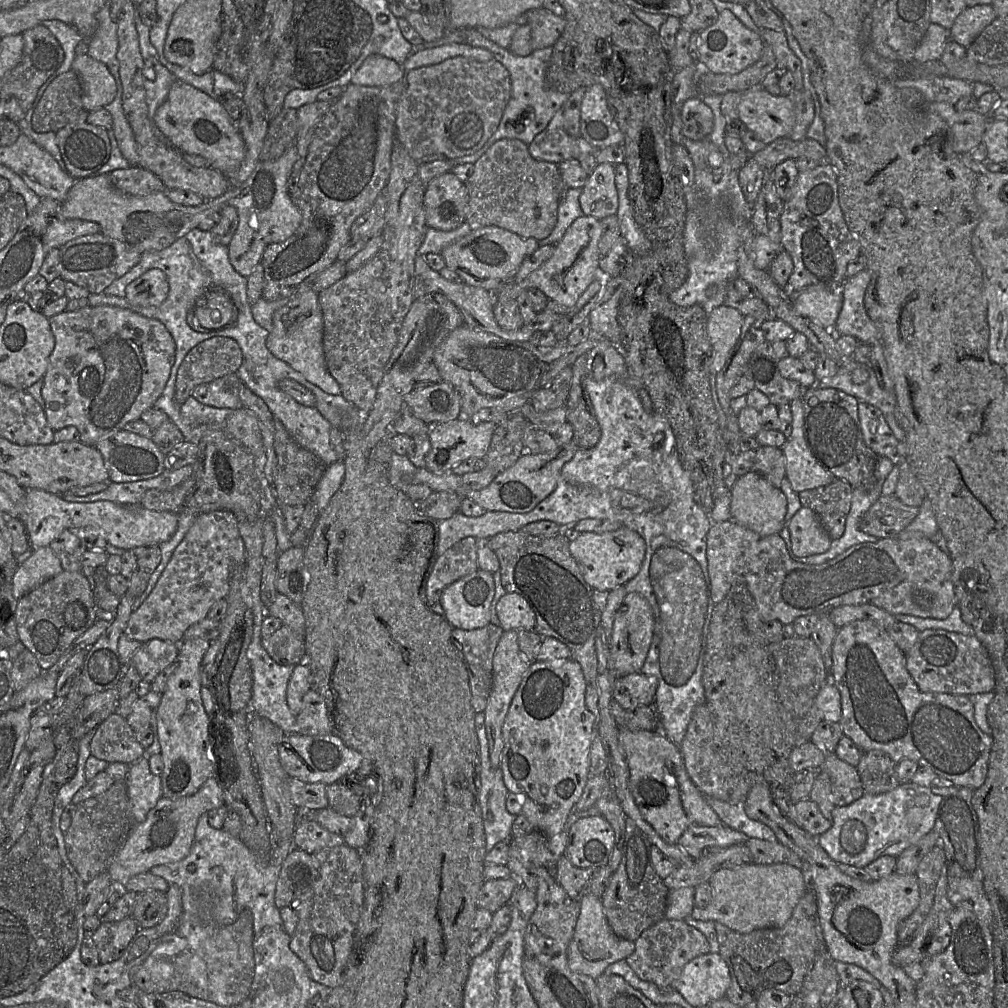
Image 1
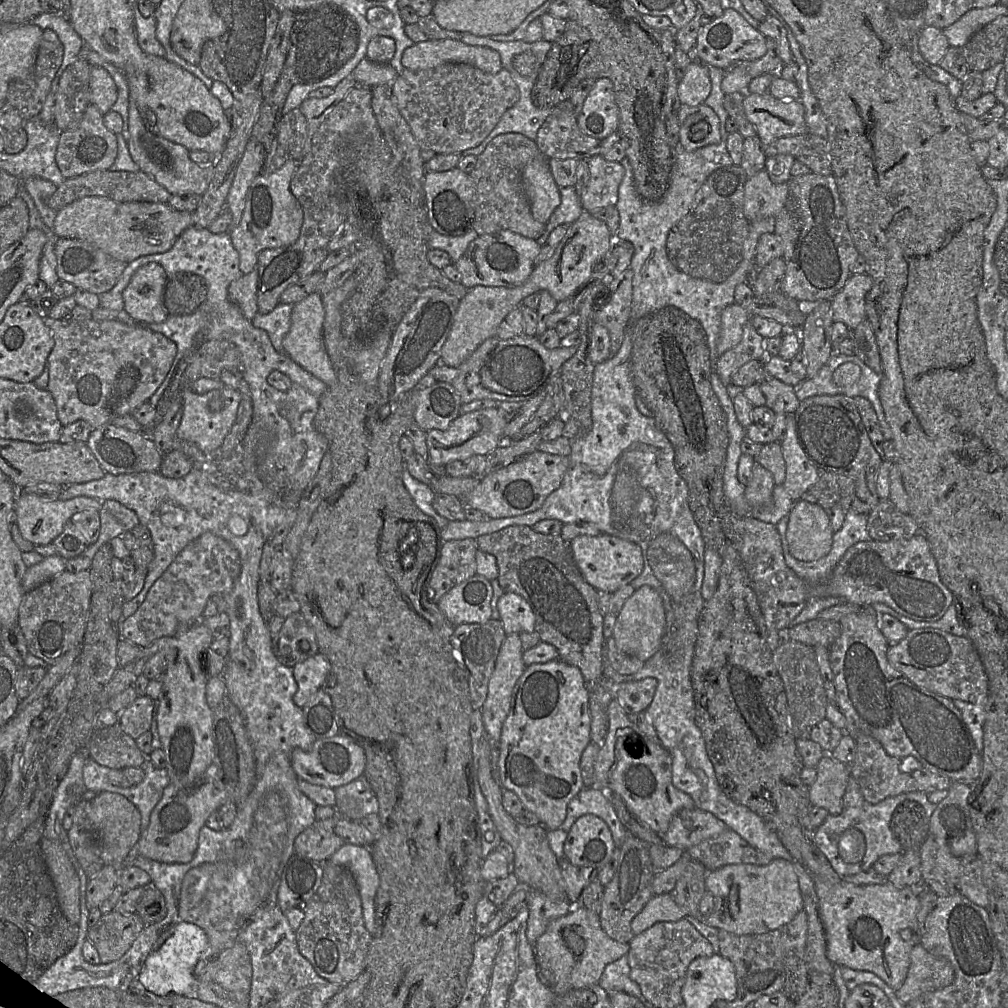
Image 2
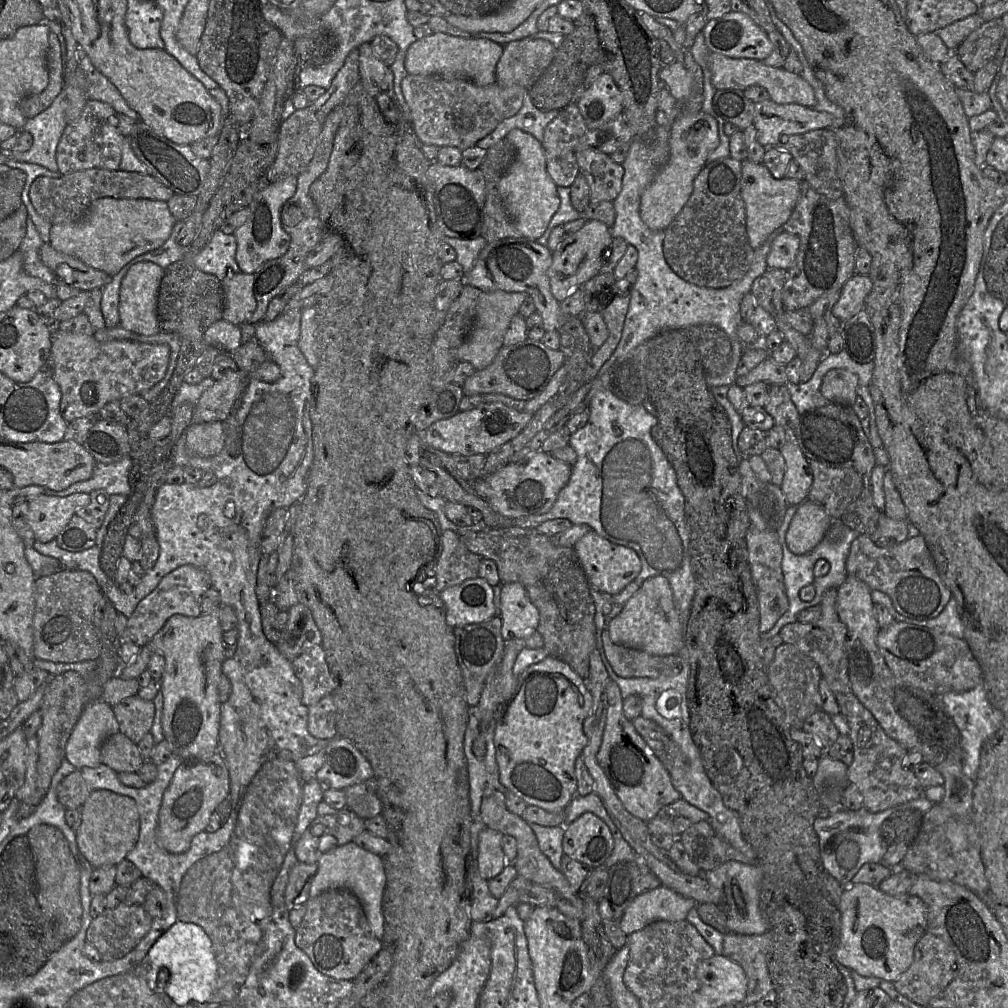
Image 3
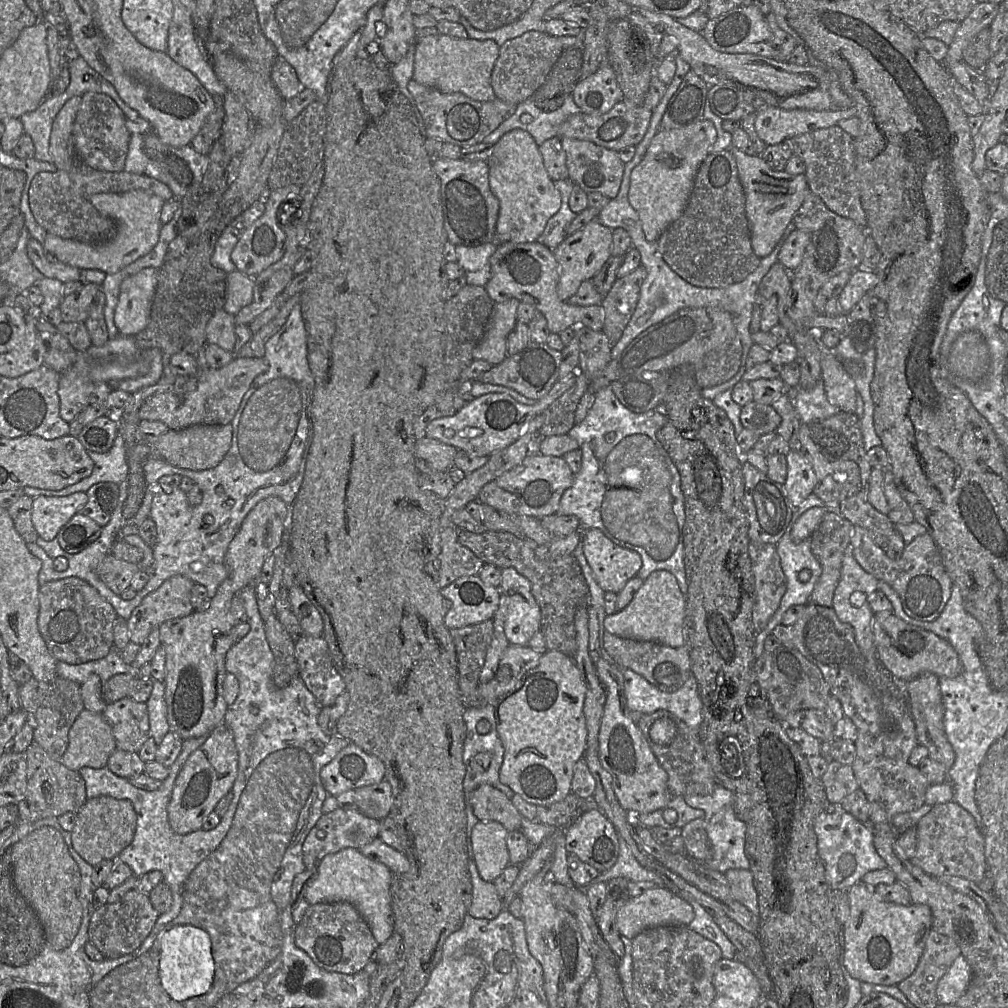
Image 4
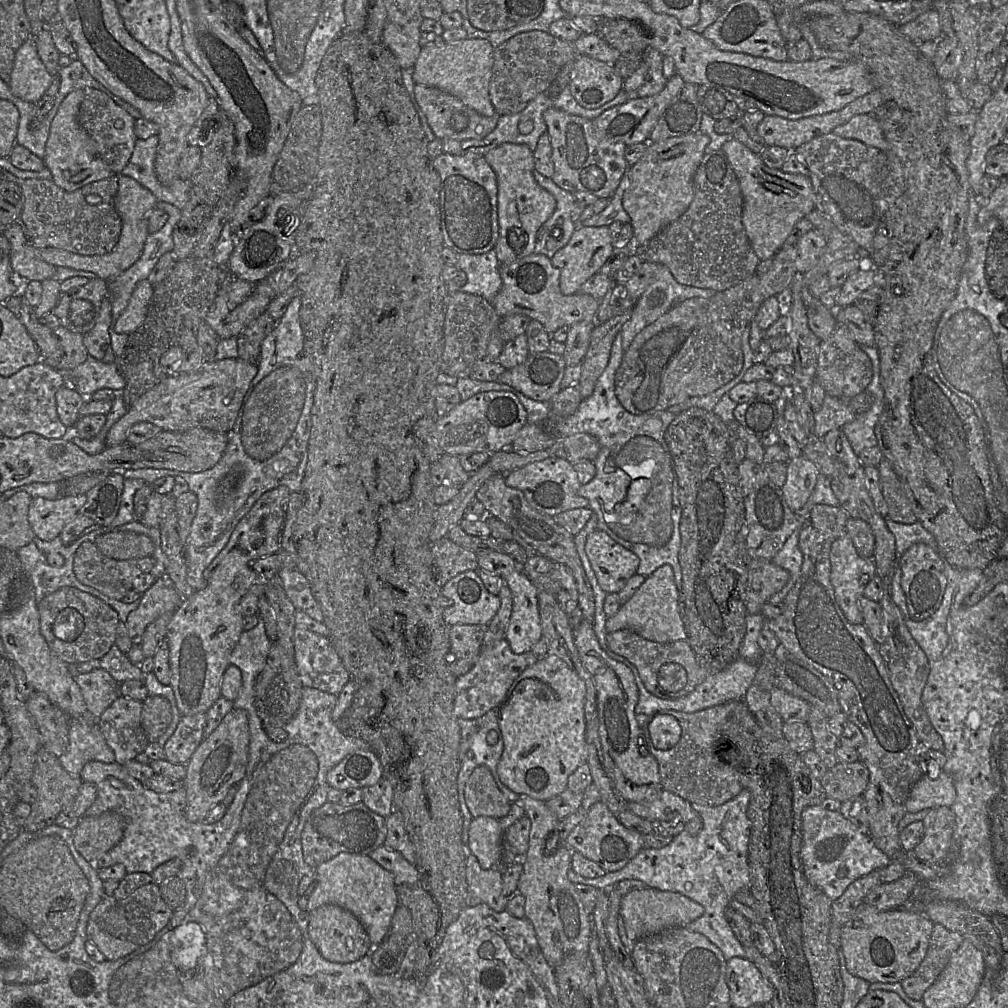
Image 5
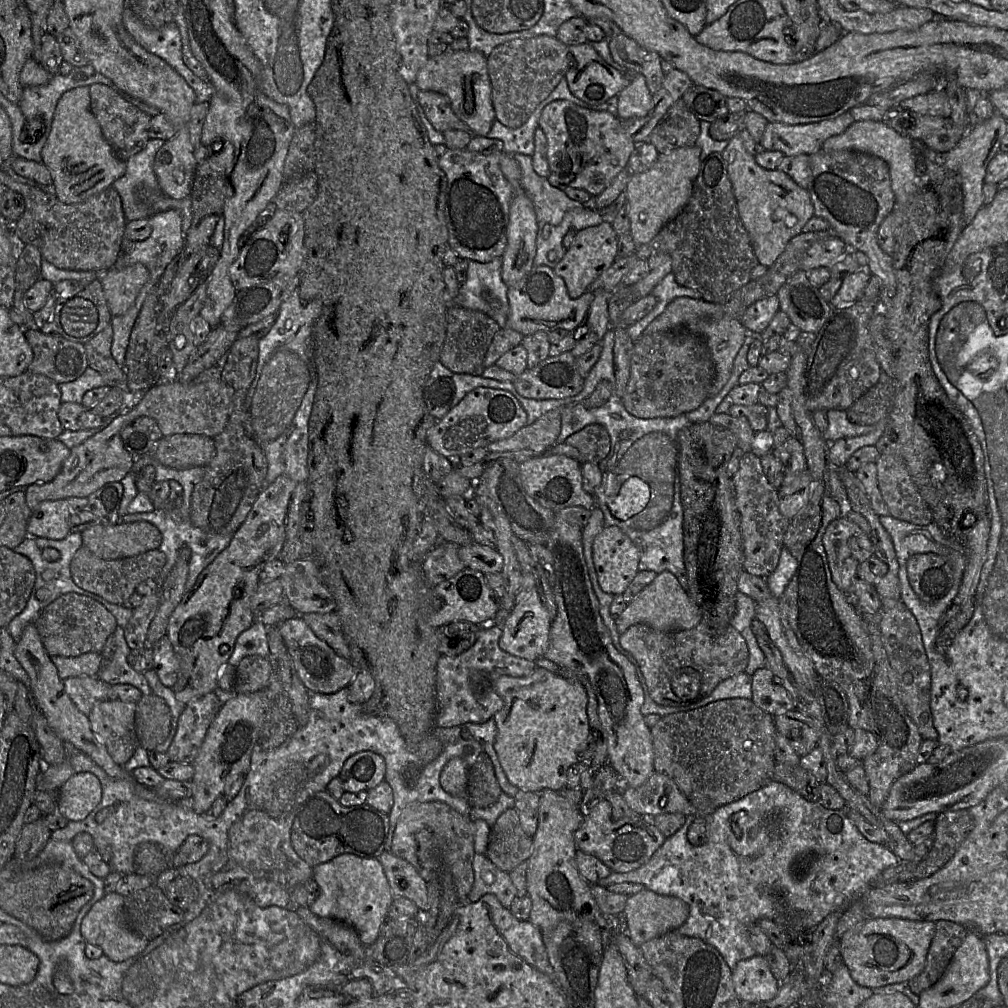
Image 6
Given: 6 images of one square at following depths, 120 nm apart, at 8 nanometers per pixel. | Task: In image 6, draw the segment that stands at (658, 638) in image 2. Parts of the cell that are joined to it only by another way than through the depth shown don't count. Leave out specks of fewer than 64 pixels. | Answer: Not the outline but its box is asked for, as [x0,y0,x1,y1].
[615,571,701,635]

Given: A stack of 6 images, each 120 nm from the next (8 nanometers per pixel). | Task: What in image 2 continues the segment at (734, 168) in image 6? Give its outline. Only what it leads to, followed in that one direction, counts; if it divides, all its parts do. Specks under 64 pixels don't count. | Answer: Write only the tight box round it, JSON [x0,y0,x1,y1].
[744,169,788,222]

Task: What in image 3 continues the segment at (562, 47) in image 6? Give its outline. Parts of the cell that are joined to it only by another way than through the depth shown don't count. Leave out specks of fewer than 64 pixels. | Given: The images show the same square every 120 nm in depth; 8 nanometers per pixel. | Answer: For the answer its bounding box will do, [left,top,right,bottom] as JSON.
[496,38,557,90]

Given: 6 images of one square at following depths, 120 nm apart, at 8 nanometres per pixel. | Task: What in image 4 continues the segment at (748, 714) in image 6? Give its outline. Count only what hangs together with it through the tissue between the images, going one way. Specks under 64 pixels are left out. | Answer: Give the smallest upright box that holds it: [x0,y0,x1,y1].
[637,711,717,796]

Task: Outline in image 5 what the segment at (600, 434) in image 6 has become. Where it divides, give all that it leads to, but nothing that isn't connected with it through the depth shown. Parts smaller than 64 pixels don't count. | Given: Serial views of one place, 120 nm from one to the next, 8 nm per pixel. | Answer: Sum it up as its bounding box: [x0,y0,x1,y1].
[548,433,599,464]

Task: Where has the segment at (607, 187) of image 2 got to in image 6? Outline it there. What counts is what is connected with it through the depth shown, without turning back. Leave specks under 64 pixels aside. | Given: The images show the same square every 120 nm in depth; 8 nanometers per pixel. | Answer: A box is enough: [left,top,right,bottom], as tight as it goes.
[539,100,636,197]

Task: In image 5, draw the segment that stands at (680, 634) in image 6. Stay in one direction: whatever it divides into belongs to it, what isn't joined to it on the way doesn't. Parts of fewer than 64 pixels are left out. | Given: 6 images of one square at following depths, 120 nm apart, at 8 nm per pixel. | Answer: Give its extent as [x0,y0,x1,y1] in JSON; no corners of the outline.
[607,629,712,699]

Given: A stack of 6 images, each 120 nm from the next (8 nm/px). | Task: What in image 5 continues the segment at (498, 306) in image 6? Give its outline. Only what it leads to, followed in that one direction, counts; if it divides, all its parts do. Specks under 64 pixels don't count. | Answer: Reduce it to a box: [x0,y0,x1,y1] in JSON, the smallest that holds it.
[457,248,502,303]

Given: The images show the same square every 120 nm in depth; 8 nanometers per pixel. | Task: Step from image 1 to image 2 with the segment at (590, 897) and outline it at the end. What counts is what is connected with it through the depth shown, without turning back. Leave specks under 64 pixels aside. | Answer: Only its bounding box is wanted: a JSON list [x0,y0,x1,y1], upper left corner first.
[533,904,630,994]

